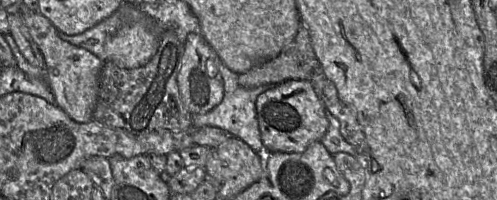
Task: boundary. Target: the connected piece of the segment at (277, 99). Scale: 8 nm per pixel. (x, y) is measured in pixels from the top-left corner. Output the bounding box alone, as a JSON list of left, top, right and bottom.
[256,79,329,153]

